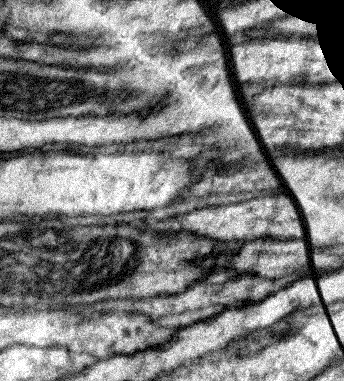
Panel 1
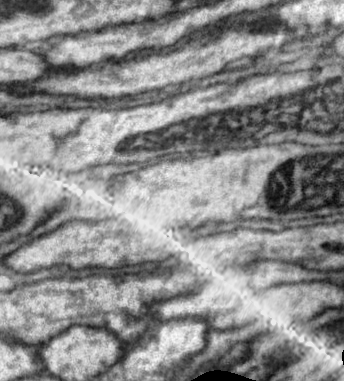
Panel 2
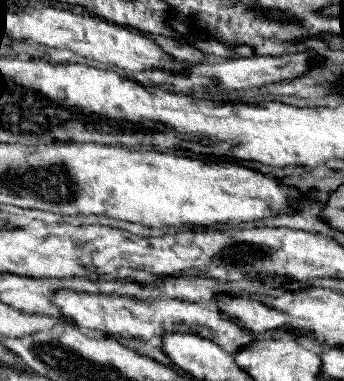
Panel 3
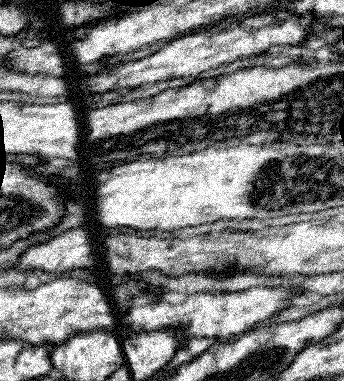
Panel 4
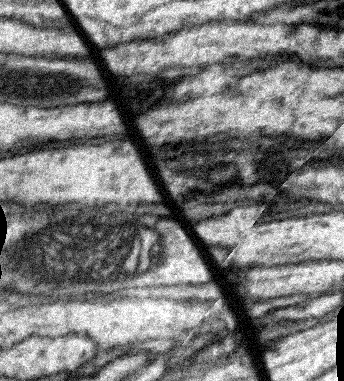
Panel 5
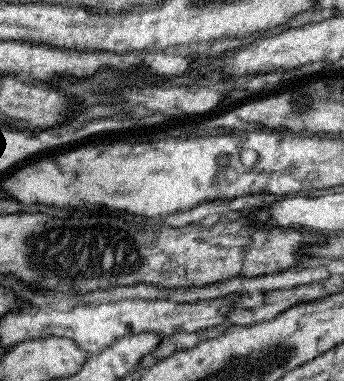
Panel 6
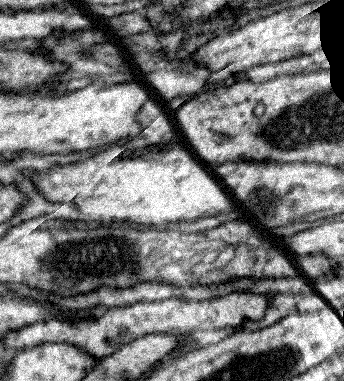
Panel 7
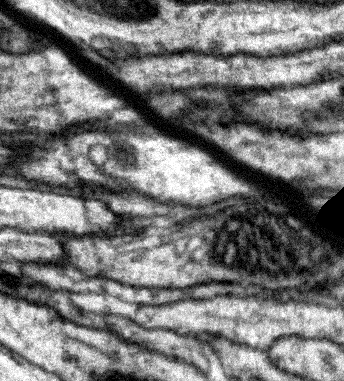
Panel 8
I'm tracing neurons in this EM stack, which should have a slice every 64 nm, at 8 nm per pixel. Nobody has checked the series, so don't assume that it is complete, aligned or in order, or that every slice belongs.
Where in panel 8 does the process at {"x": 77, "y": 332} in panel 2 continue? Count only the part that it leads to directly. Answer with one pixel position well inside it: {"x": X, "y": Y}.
{"x": 323, "y": 363}

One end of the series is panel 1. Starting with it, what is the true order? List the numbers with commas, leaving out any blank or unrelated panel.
1, 5, 8, 6, 7, 3, 4, 2

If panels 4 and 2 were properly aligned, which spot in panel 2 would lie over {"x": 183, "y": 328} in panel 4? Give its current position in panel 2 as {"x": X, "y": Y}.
{"x": 194, "y": 322}

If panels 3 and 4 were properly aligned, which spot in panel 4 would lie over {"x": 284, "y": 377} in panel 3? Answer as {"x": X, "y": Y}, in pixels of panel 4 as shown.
{"x": 76, "y": 374}

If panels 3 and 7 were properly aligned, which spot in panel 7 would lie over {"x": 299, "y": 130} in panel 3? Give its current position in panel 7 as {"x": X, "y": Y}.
{"x": 63, "y": 116}

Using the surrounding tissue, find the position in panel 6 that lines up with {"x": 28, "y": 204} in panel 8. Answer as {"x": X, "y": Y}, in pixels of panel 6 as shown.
{"x": 319, "y": 208}

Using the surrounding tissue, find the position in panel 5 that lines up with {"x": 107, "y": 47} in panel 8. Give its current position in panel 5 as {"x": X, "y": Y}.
{"x": 225, "y": 16}

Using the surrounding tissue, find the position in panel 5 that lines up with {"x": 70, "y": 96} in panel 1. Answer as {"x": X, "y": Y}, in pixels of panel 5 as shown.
{"x": 93, "y": 85}

